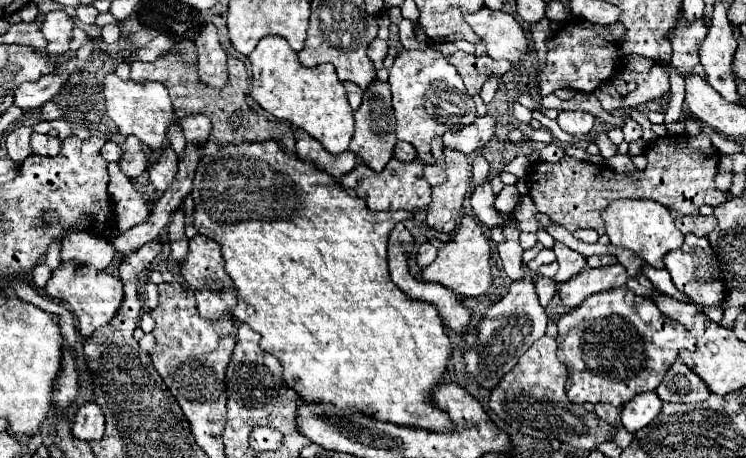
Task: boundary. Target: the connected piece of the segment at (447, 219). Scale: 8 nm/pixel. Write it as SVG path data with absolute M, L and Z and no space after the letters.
M452 149L444 151L444 159L448 181L432 189L426 223L436 231L450 233L456 229L456 223L460 219L460 209L471 182L471 166L462 153Z

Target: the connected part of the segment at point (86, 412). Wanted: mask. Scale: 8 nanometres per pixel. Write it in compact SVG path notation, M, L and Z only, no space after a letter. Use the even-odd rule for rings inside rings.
M88 401L80 405L74 425L72 425L72 435L82 441L98 441L104 437L104 415L100 407L94 401Z

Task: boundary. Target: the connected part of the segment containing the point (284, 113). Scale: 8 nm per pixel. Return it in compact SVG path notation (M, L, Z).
M278 35L262 37L248 59L254 79L250 97L264 111L304 129L334 155L348 149L354 135L354 115L348 105L346 91L336 77L334 65L322 63L316 67L304 67L298 61L298 53Z

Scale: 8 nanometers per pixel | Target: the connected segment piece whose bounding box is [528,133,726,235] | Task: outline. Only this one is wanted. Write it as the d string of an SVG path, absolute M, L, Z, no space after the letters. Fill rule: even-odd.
M706 133L698 137L660 137L646 147L646 157L648 165L636 179L618 175L606 165L592 165L572 157L562 159L558 165L542 161L528 169L528 193L540 213L550 215L550 219L562 227L570 227L570 233L580 227L592 227L598 235L604 235L602 213L616 199L654 199L680 215L698 215L702 205L718 207L726 201L726 195L714 187L714 177L718 173L718 151Z

